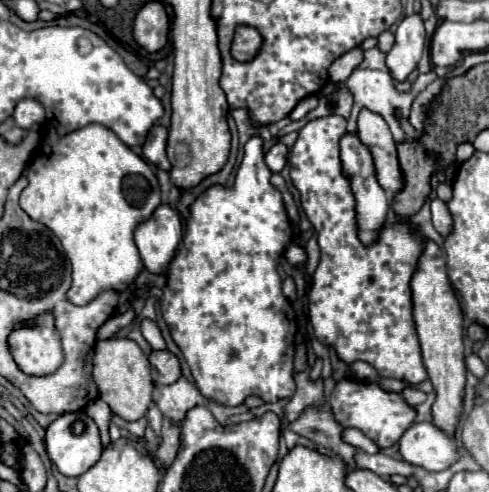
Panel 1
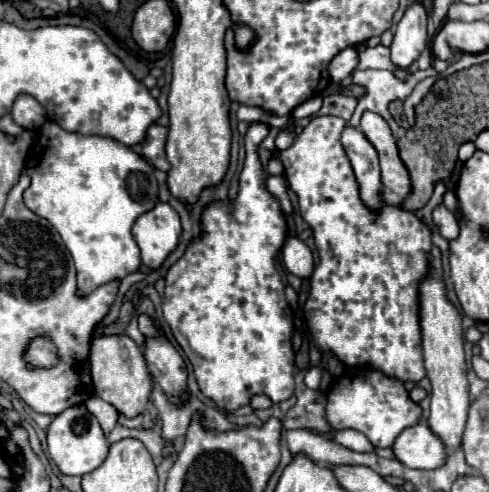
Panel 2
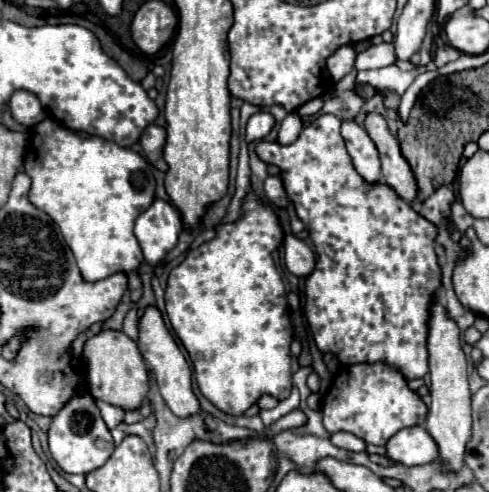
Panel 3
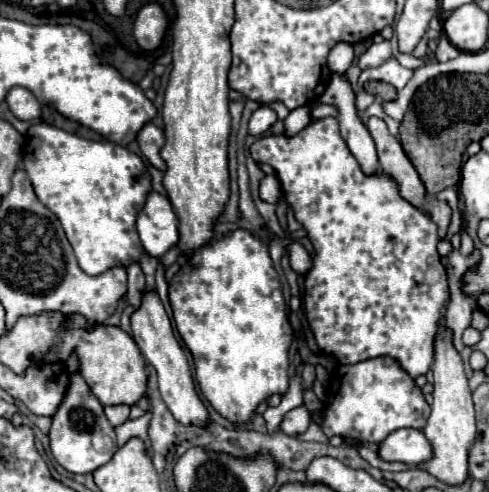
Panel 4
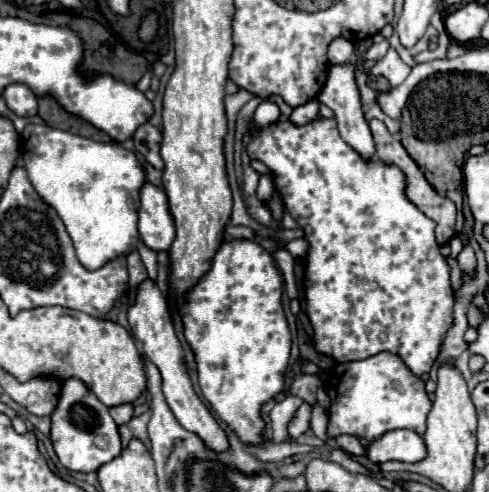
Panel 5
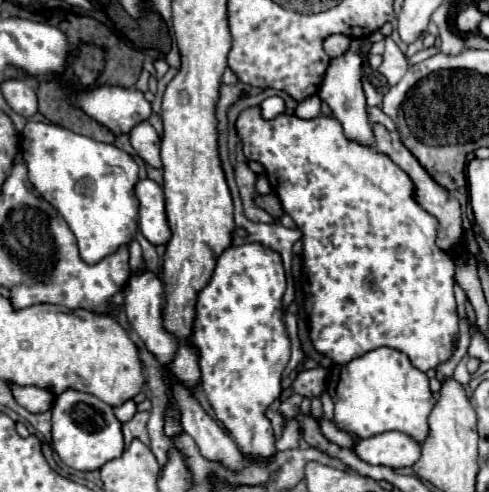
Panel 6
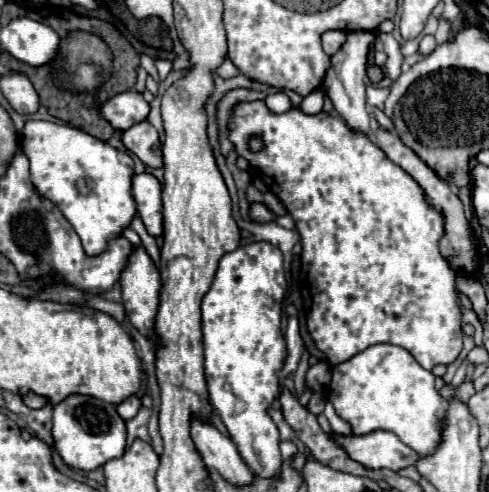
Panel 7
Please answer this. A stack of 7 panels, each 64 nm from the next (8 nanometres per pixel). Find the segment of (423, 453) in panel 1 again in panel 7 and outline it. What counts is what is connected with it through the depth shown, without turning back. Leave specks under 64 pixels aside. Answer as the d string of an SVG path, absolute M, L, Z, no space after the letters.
M376 430L366 436L336 436L334 440L350 454L352 460L364 464L366 468L390 468L398 472L418 460L418 454L394 432Z

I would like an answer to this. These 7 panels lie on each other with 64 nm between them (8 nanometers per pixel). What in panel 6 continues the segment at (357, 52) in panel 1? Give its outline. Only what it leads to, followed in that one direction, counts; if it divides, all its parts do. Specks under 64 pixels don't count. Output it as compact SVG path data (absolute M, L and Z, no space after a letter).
M334 34L324 40L324 50L330 58L342 56L344 52L348 52L348 48L350 48L350 38L344 34Z

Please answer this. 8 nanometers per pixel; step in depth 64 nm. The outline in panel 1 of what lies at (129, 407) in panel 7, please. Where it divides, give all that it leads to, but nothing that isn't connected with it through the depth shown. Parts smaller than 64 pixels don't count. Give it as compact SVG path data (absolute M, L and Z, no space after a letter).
M94 400L94 402L90 402L90 404L86 406L86 414L92 416L92 420L98 424L98 428L100 428L100 438L102 438L102 444L104 444L102 448L106 448L106 446L110 444L108 424L110 424L110 416L112 416L108 404L102 402L102 400Z

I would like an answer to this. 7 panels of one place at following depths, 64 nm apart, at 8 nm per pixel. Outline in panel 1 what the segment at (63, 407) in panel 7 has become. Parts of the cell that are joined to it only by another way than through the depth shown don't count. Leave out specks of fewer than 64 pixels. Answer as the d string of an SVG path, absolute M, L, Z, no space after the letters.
M86 412L62 414L46 428L46 450L60 474L82 476L86 470L90 470L98 462L98 458L102 454L100 432L98 432L96 422Z

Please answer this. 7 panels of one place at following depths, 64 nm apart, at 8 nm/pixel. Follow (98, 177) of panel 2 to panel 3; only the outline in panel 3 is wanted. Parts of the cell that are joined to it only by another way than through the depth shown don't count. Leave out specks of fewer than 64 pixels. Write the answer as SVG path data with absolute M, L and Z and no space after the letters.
M46 118L38 126L34 126L32 134L34 138L24 160L24 172L32 178L28 200L32 200L32 206L46 212L60 228L66 244L76 258L82 278L88 282L96 282L116 272L128 274L132 270L138 270L144 258L132 228L138 214L146 210L156 198L156 180L152 174L152 166L134 150L122 148L116 142L98 136L82 138L74 132L68 132L52 118Z

